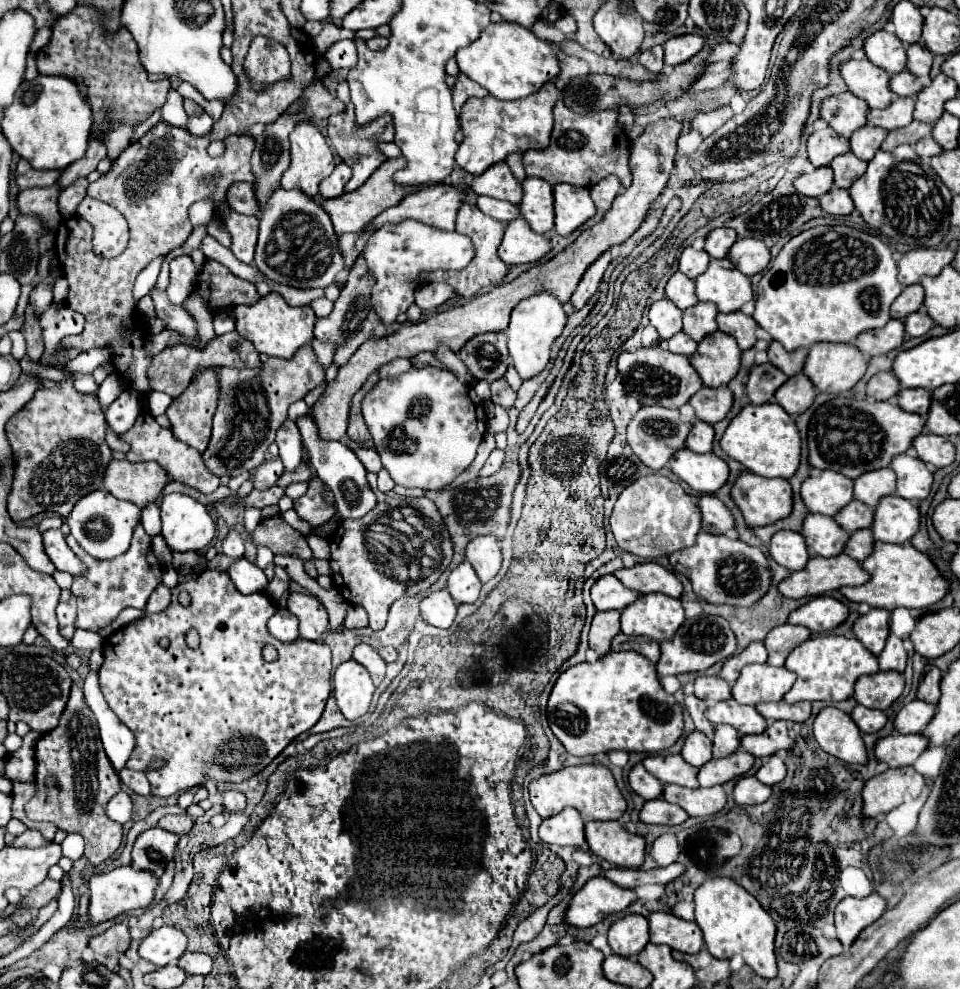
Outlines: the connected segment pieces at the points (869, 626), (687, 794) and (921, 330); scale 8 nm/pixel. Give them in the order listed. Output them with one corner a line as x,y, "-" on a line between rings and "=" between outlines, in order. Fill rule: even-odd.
872,608
868,614
860,616
854,626
852,626
852,632
854,636
874,654
878,656
886,644
886,638
890,634
890,628
888,628
888,618
890,618
890,612
886,610
880,610
880,608
=
666,784
662,798
682,806
688,816
712,816
726,804
726,792
722,786
712,788
682,788
674,784
=
922,310
908,314
906,320
904,320
908,336
922,336
922,334
926,334
932,328
932,324
934,324
932,318
926,312
922,312

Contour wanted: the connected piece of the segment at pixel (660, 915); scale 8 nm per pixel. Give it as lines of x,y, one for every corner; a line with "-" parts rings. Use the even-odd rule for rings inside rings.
652,912
648,922
652,944
666,944
686,954
696,954
702,948
702,930
696,922
678,918
672,912

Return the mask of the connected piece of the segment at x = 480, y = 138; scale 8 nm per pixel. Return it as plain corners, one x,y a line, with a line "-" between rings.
546,82
538,92
514,102
502,102
490,94
484,98
468,98
460,112
464,138
456,152
456,164
470,174
482,174
488,166
504,160
510,152
522,154
530,148
546,148
552,132
552,110
558,98
560,90
554,82

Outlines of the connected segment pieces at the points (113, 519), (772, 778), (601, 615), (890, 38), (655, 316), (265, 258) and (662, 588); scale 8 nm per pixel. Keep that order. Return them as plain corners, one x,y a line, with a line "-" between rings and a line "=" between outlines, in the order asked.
94,490
86,496
82,496
80,502
76,502
74,510
68,516
68,526
72,536
78,540
78,544
94,558
108,560
114,556
120,556
122,552
128,550
132,530
140,522
138,506
128,500
118,500
112,494
104,490
=
772,754
756,772
756,778
764,784
774,784
774,782
782,780
784,776
786,776
786,766
776,754
=
618,610
596,612
592,618
590,634
588,634
590,648
598,656
604,656
610,650
610,642
618,632
620,632
620,612
=
876,30
864,38
864,52
874,66
890,74
906,68
906,46
898,40
898,36
888,34
886,30
=
662,298
650,306
650,324
658,330
662,338
672,338
672,334
682,330
682,310
676,308
668,298
=
278,188
270,196
260,216
260,234
254,262
268,280
300,290
326,288
334,284
338,272
344,270
344,260
338,250
338,236
330,216
312,196
296,188
=
644,562
632,568
620,568
614,572
614,576
622,584
626,584
626,588
636,590
640,594
660,592
674,598
680,598
682,594
682,582
676,578
676,574
662,568
656,562

